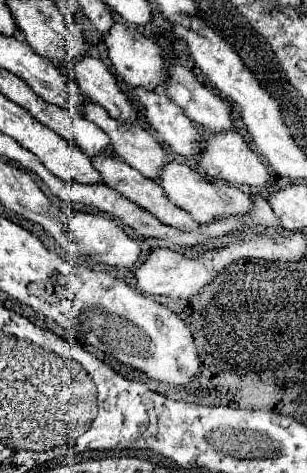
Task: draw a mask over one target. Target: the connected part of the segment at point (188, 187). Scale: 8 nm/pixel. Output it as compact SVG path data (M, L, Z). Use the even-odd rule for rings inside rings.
M170 161L162 169L158 183L166 191L168 199L174 201L184 211L188 211L198 223L210 223L210 221L222 219L222 217L246 215L246 213L252 211L252 197L248 193L244 193L240 187L228 185L224 181L212 181L206 175L190 169L188 165L182 165L182 163L176 163L176 161Z

